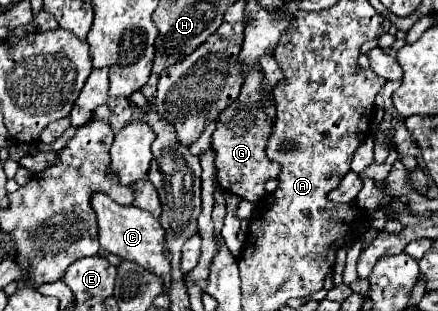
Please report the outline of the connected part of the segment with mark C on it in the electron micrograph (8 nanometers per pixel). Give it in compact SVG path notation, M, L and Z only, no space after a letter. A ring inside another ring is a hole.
M93 193L91 195L91 207L97 213L97 221L99 221L99 243L101 243L101 247L113 255L119 255L121 259L135 261L137 265L149 269L155 275L161 275L165 281L165 291L167 291L169 283L171 283L171 279L169 279L171 265L163 257L165 231L163 231L159 219L149 215L149 211L137 209L133 205L129 205L129 207L119 205L105 193Z

